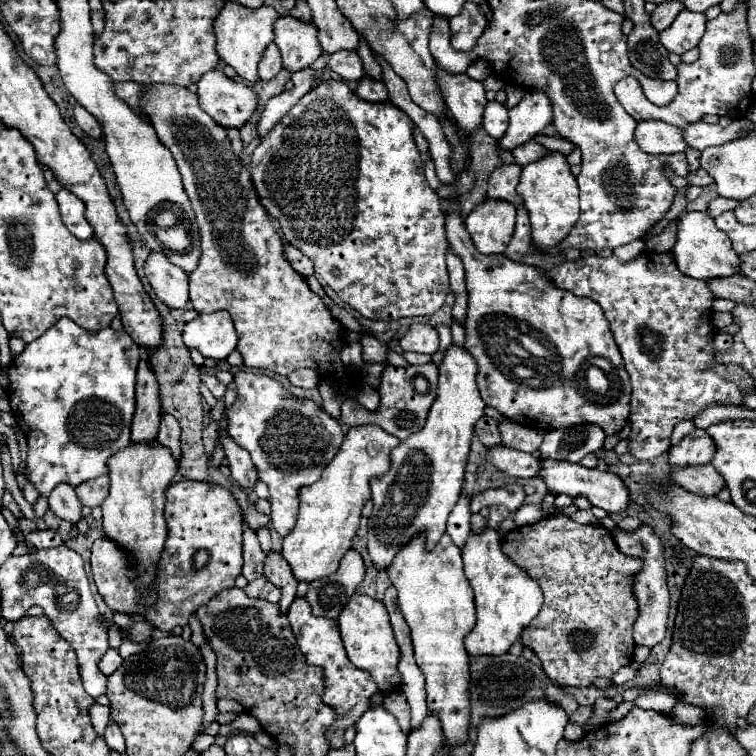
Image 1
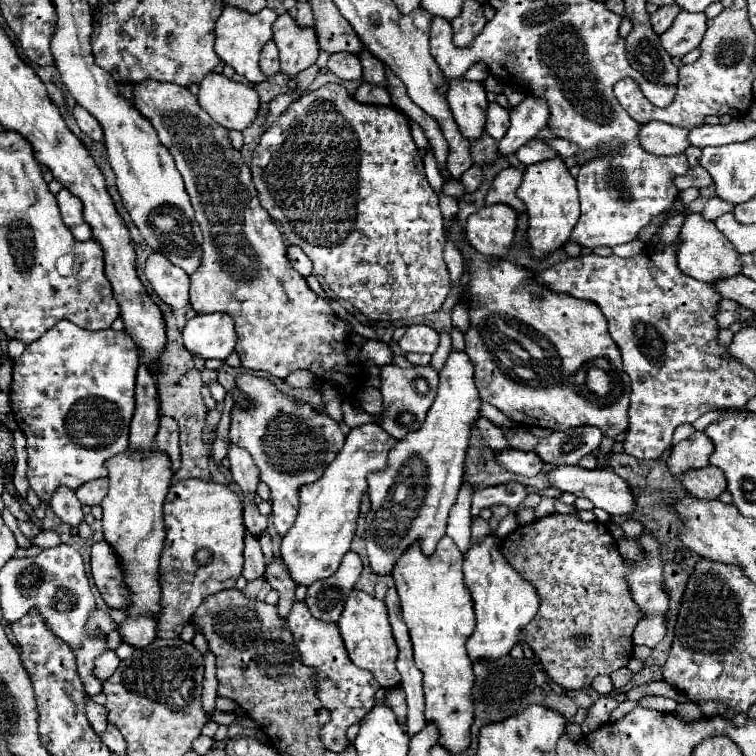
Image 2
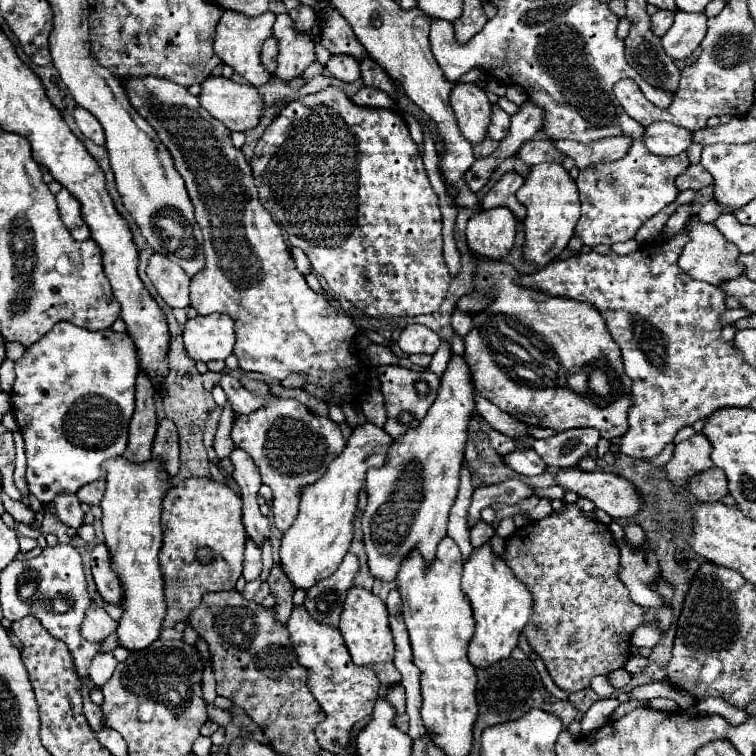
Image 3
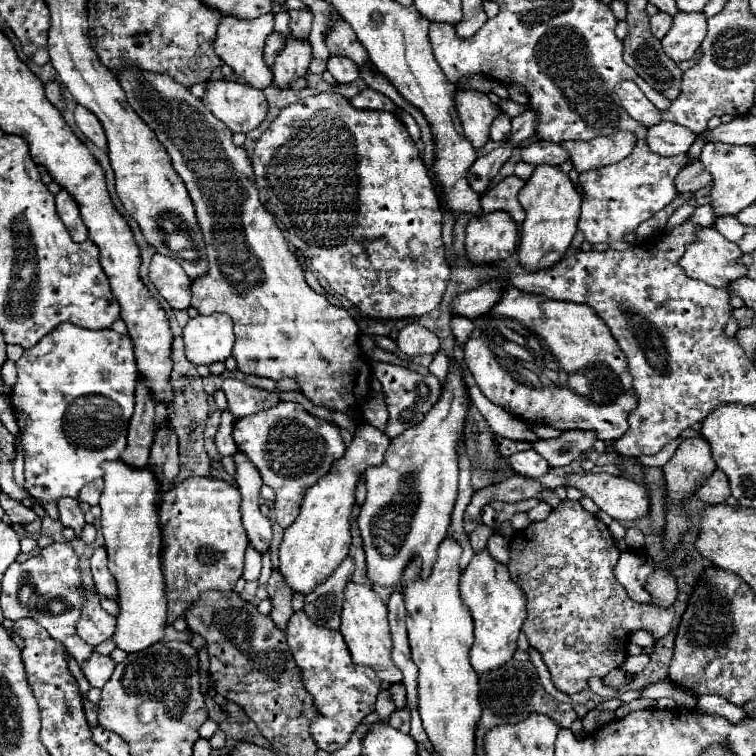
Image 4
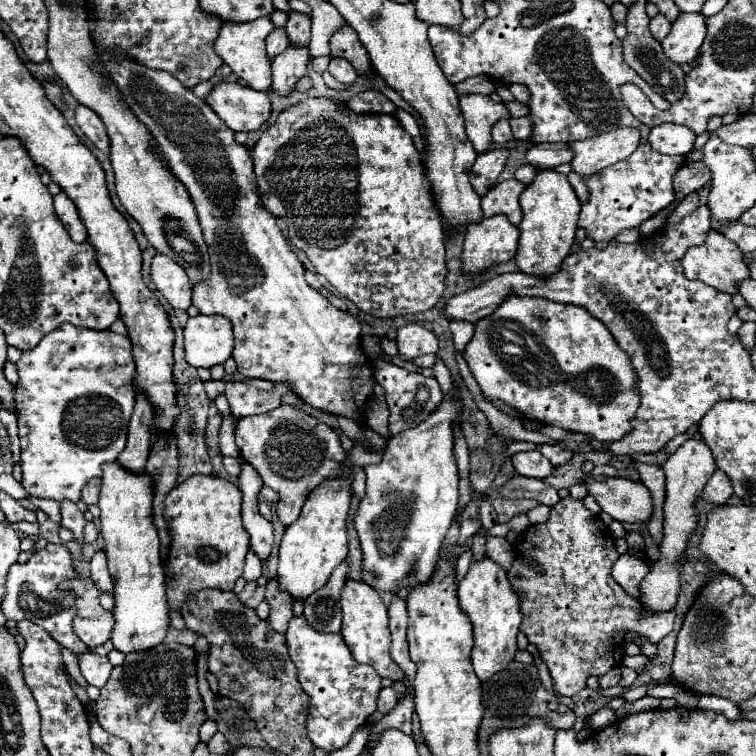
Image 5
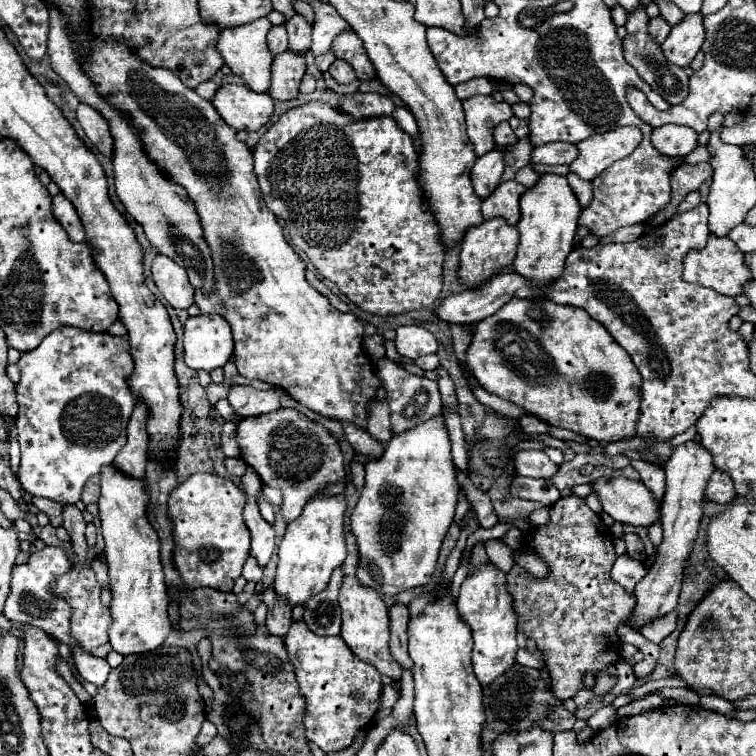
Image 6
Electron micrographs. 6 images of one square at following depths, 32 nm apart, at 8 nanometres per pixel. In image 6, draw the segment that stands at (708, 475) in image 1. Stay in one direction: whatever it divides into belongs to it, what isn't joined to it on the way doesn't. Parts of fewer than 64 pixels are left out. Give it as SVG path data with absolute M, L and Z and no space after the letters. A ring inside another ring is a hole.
M714 470L710 482L704 490L704 498L710 502L716 502L716 504L728 504L734 496L736 496L736 492L734 492L732 478L724 470Z

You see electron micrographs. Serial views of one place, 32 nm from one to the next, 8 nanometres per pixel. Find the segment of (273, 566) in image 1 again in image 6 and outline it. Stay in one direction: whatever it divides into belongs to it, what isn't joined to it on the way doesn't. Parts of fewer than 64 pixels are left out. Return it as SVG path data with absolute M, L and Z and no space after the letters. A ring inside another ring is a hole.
M270 584L264 590L264 604L268 606L268 618L266 618L268 630L276 636L286 636L286 632L290 628L290 622L292 622L290 602L284 600L282 596L278 596L274 592L274 586Z

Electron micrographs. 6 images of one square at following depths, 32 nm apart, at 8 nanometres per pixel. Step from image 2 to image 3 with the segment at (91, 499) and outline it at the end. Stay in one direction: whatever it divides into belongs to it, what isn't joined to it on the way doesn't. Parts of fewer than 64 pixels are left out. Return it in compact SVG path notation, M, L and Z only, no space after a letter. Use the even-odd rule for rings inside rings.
M94 480L94 482L86 484L84 488L80 488L80 492L76 492L76 496L80 502L94 506L94 504L100 504L104 492L106 492L106 480Z

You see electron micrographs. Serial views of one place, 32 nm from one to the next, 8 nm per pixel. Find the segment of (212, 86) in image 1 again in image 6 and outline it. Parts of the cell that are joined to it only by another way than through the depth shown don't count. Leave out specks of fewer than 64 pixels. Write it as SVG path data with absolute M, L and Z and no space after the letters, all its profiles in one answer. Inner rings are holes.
M224 84L210 100L222 120L234 130L260 130L272 116L272 98L264 92L258 94L248 86Z

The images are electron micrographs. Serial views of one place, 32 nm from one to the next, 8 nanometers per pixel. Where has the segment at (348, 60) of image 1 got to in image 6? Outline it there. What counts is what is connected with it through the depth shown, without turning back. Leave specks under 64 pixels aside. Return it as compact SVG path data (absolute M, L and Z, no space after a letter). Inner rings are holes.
M334 60L328 72L340 84L350 84L350 82L356 80L356 72L354 72L354 68L346 60Z

